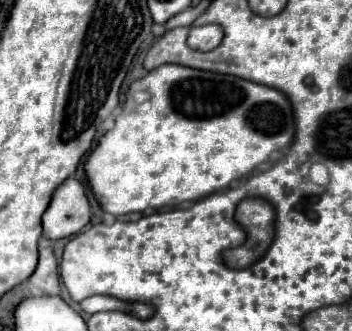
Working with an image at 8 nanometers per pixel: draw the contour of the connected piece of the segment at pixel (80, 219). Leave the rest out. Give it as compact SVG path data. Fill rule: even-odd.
M70 177L62 183L42 217L44 237L56 241L78 233L90 221L90 205L84 193L84 185Z

